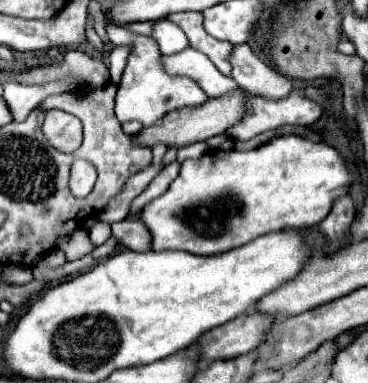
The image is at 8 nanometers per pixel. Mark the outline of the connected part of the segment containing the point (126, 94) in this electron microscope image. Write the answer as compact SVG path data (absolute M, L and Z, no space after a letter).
M105 25L107 37L113 45L133 45L133 51L127 59L123 79L117 89L117 105L115 105L115 115L121 123L125 121L141 121L145 127L153 125L165 113L179 109L183 106L197 106L205 103L209 97L201 87L189 79L189 77L171 77L163 71L159 63L159 47L151 37L135 35L123 27L115 25Z

